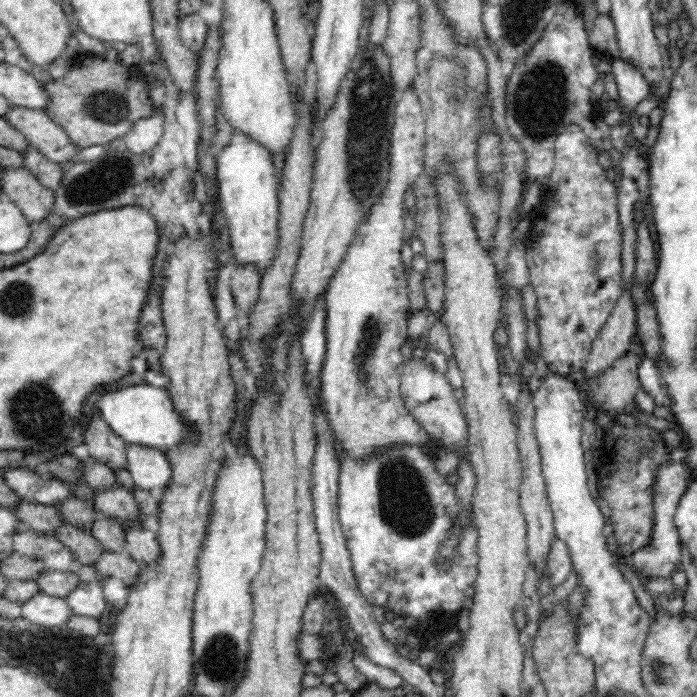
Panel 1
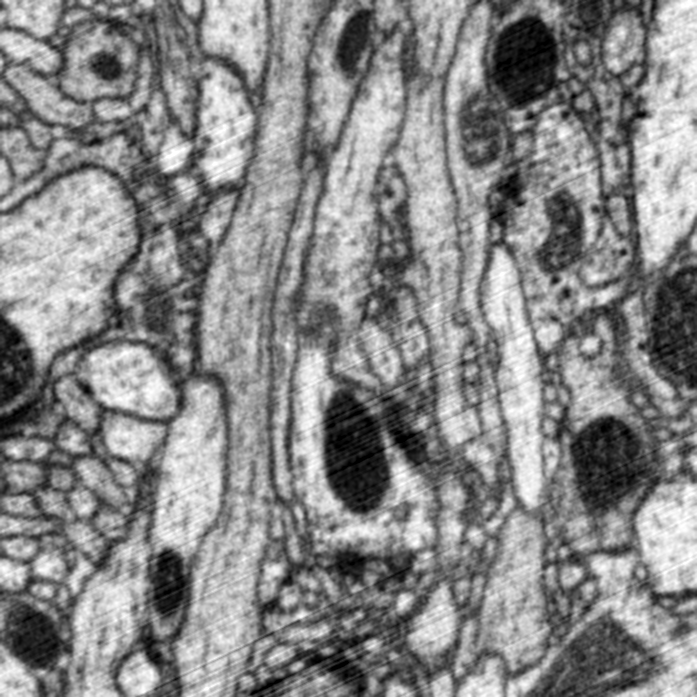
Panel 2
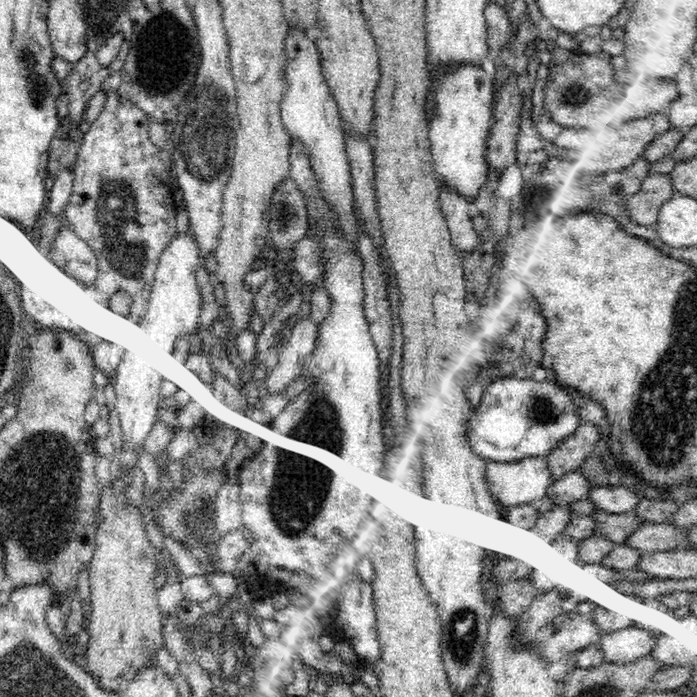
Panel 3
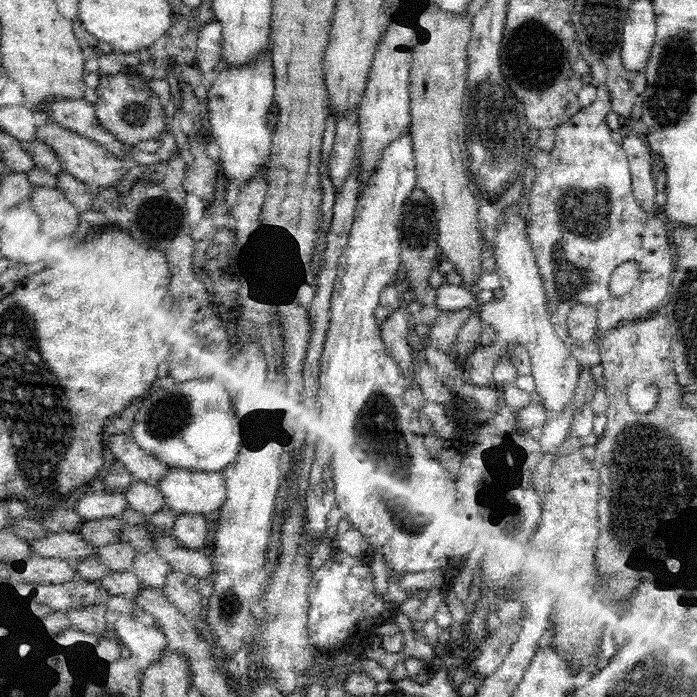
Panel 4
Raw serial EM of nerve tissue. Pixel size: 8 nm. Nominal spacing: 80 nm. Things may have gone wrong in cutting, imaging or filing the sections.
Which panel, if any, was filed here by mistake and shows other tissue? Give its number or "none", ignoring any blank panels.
none

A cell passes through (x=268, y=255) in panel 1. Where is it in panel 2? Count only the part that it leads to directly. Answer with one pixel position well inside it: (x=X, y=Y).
(x=226, y=126)

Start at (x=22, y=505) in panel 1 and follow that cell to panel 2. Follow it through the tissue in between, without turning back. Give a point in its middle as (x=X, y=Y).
(x=23, y=477)

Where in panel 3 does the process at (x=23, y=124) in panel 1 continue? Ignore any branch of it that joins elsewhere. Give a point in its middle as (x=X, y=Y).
(x=615, y=149)

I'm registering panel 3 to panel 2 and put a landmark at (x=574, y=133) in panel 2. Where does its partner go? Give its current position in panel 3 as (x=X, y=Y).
(x=111, y=130)

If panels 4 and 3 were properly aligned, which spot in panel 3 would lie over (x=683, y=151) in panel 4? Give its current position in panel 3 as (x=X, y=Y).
(x=19, y=134)

